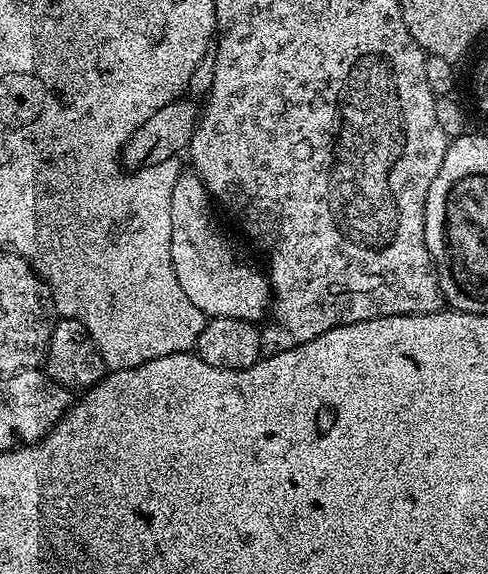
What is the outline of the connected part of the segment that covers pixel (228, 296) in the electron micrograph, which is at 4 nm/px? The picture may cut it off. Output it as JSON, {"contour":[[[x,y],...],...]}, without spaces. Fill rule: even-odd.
{"contour":[[[185,170],[180,177],[171,181],[174,194],[170,198],[170,222],[172,241],[170,258],[178,286],[186,293],[186,298],[202,310],[205,317],[221,316],[239,320],[259,321],[264,307],[270,304],[270,285],[267,275],[252,264],[240,260],[236,252],[228,249],[220,224],[212,213],[214,201],[199,176]]]}

